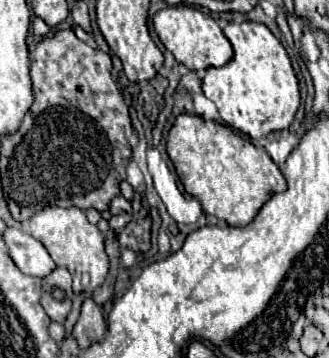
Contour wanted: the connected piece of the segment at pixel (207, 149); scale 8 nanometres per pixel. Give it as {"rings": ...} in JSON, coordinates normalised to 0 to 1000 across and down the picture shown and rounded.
{"rings":[[[541,321],[511,372],[505,416],[559,528],[608,561],[626,601],[650,601],[693,628],[754,628],[833,539],[857,539],[869,528],[869,500],[821,433],[802,416],[778,416],[754,388],[736,388],[663,338],[626,338],[602,321]]]}

